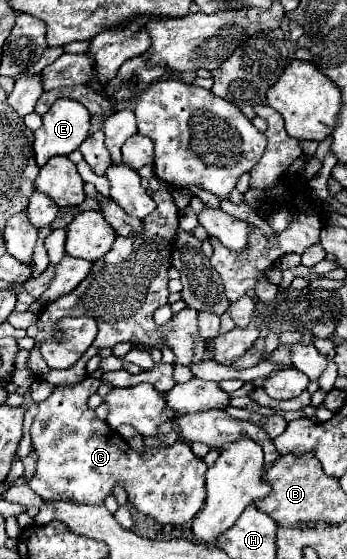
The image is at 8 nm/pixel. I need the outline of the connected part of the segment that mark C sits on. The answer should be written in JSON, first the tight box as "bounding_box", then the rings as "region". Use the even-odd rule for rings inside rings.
{"bounding_box":[29,376,207,524],"region":[[[87,376],[85,380],[71,384],[71,386],[57,386],[53,394],[39,404],[39,412],[31,426],[33,448],[39,456],[37,472],[29,486],[37,496],[43,500],[67,500],[75,504],[103,504],[105,498],[113,492],[119,484],[125,488],[129,502],[143,512],[145,516],[153,518],[159,524],[185,524],[201,510],[205,502],[205,470],[207,464],[193,454],[191,446],[183,440],[177,440],[171,446],[145,446],[143,454],[135,452],[115,430],[111,430],[105,422],[95,418],[95,412],[89,410],[87,398],[97,392],[101,380]]]}

